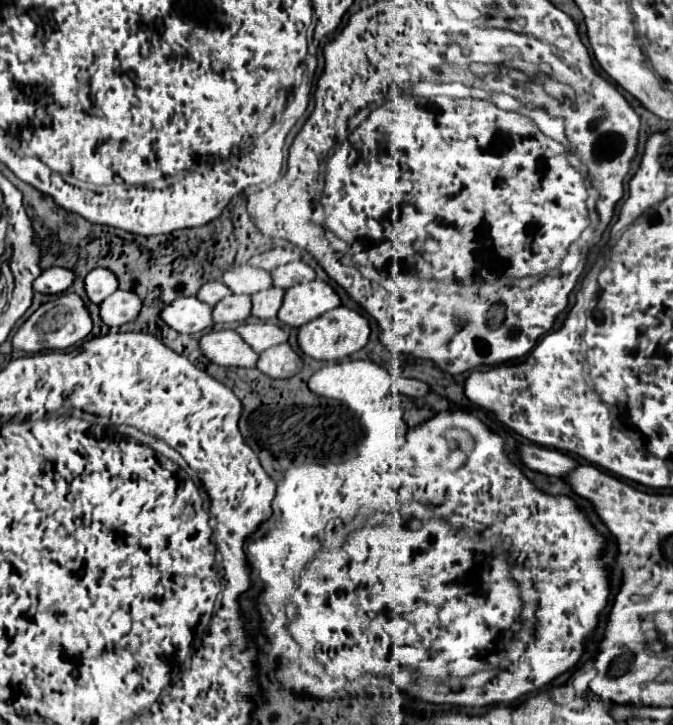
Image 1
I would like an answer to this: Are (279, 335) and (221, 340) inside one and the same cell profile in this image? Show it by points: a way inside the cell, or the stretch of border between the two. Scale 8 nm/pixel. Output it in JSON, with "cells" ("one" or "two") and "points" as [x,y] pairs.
{"cells":"two","points":[[233,328],[259,354]]}

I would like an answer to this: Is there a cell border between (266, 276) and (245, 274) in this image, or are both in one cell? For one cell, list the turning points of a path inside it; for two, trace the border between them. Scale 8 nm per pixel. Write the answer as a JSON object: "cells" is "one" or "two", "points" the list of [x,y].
{"cells":"one","points":[[256,276]]}

